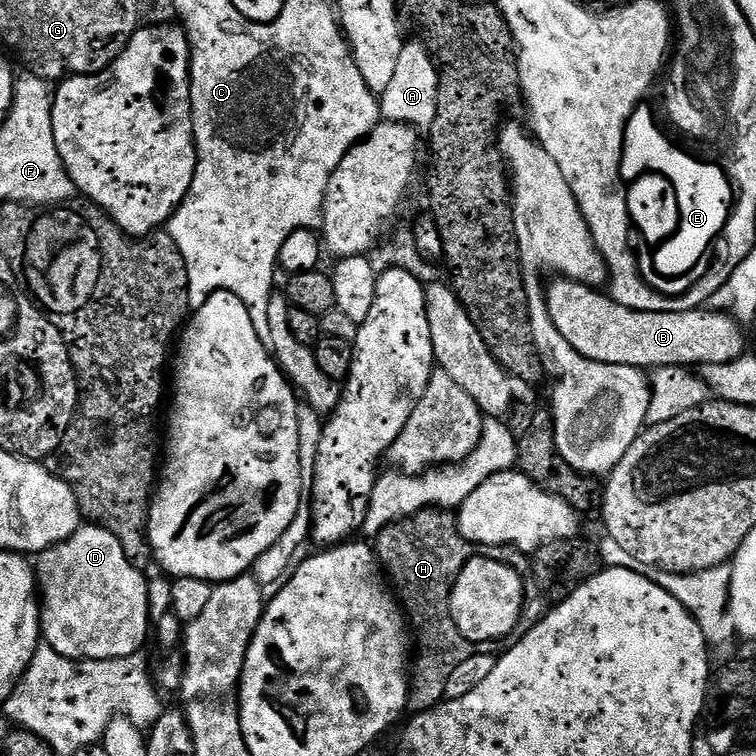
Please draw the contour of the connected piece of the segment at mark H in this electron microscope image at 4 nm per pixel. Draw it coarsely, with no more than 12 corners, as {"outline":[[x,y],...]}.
{"outline":[[427,508],[375,537],[395,591],[452,592],[474,556],[457,517]]}

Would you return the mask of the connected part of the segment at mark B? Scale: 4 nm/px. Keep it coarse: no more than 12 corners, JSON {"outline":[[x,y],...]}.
{"outline":[[577,280],[546,288],[578,354],[641,370],[745,353],[725,312],[643,312]]}

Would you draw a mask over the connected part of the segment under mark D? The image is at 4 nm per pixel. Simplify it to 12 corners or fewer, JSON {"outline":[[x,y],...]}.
{"outline":[[115,531],[35,557],[43,643],[137,655],[150,588]]}

